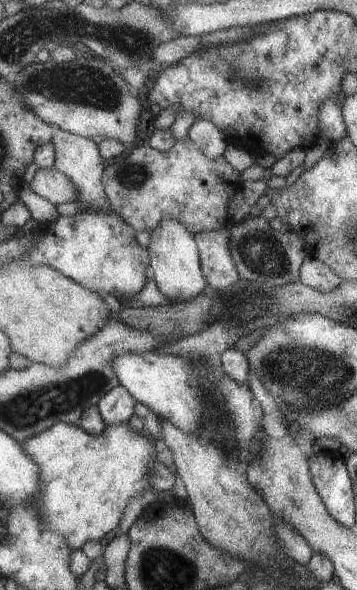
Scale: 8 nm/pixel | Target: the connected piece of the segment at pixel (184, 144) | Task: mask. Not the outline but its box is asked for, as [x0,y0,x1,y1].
[101,136,241,235]

